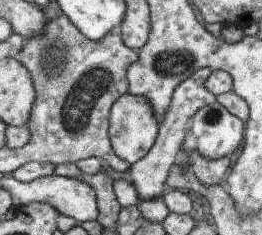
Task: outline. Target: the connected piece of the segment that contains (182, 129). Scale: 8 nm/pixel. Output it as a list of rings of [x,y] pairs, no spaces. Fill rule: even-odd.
[[[208,67],[198,69],[190,76],[178,83],[171,94],[171,102],[160,120],[157,135],[150,150],[135,163],[129,165],[126,172],[127,180],[133,184],[140,202],[154,197],[160,197],[167,190],[165,186],[165,178],[171,167],[176,164],[179,157],[184,136],[190,130],[192,115],[200,108],[215,102],[215,96],[208,92],[205,87],[205,80],[212,72]]]

